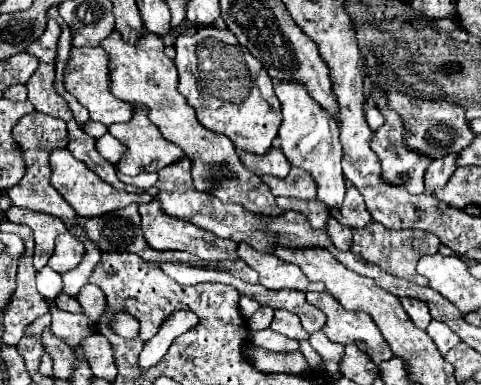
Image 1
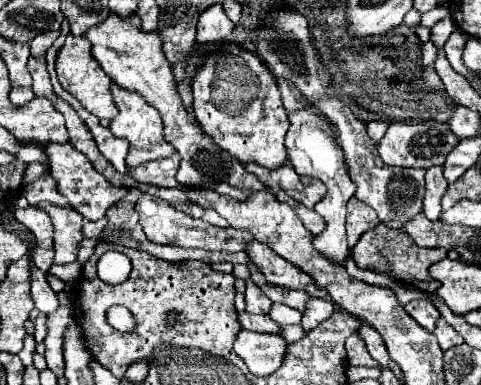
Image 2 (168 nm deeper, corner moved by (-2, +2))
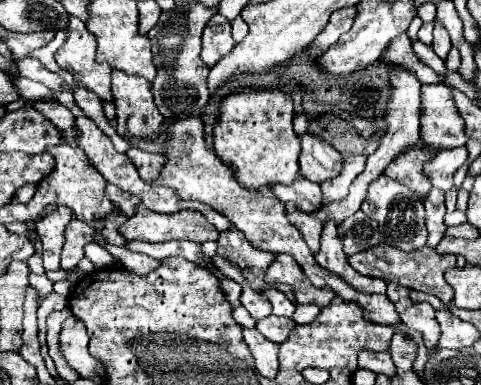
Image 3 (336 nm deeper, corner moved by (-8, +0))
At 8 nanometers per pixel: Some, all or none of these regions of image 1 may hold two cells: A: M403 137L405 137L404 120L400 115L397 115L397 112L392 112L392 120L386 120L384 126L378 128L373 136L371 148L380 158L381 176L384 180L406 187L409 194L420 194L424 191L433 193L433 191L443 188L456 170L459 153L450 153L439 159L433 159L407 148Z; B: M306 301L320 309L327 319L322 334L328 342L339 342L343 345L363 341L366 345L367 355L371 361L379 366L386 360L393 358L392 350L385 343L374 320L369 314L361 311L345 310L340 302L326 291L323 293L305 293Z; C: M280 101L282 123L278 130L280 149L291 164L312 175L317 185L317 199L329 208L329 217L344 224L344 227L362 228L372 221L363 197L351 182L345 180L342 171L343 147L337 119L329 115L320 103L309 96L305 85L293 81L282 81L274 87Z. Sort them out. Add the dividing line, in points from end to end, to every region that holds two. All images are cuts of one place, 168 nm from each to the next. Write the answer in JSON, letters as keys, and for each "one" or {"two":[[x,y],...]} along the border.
{"A":{"two":[[433,159],[427,165],[423,176],[425,190]]},"B":"one","C":{"two":[[347,181],[342,202],[335,209],[330,210]]}}

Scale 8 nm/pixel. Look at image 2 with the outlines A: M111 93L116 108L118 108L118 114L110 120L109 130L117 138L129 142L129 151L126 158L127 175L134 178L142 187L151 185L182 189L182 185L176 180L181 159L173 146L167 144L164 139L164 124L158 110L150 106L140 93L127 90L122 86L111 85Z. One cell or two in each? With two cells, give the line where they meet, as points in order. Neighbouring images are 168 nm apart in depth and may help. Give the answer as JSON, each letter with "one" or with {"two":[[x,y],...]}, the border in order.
{"A":{"two":[[175,153],[151,159],[141,164],[127,165]]}}

